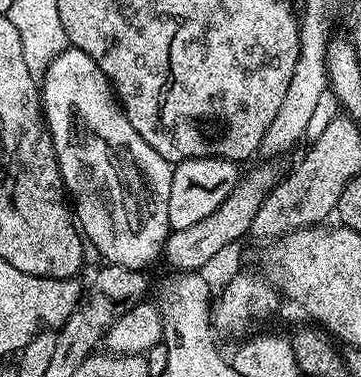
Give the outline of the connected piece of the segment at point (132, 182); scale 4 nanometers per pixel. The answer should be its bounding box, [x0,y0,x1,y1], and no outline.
[40,46,173,270]

